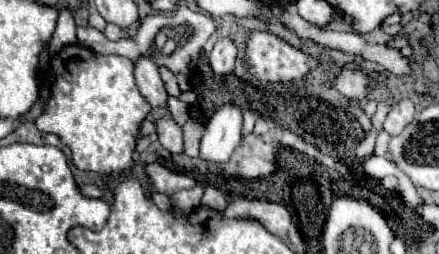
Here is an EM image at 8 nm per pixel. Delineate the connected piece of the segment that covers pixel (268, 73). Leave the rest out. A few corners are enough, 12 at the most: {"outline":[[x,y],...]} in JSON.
{"outline":[[251,32],[247,68],[291,82],[315,68],[275,34]]}

